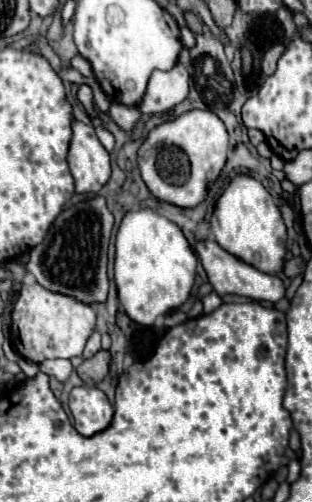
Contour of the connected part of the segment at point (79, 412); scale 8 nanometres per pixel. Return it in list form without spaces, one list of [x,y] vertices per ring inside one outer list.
[[[74,387],[70,391],[70,411],[74,415],[74,427],[82,435],[94,435],[106,429],[114,415],[108,397],[98,387]]]

